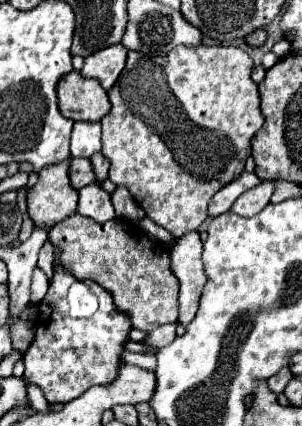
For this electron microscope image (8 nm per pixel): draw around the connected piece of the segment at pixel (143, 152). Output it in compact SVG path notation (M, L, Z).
M176 47L170 55L148 57L128 51L128 61L114 87L108 91L112 109L100 121L102 153L110 159L110 179L128 187L146 215L176 237L196 231L206 219L206 209L216 191L244 171L250 139L262 127L258 85L252 83L252 59L238 47Z

